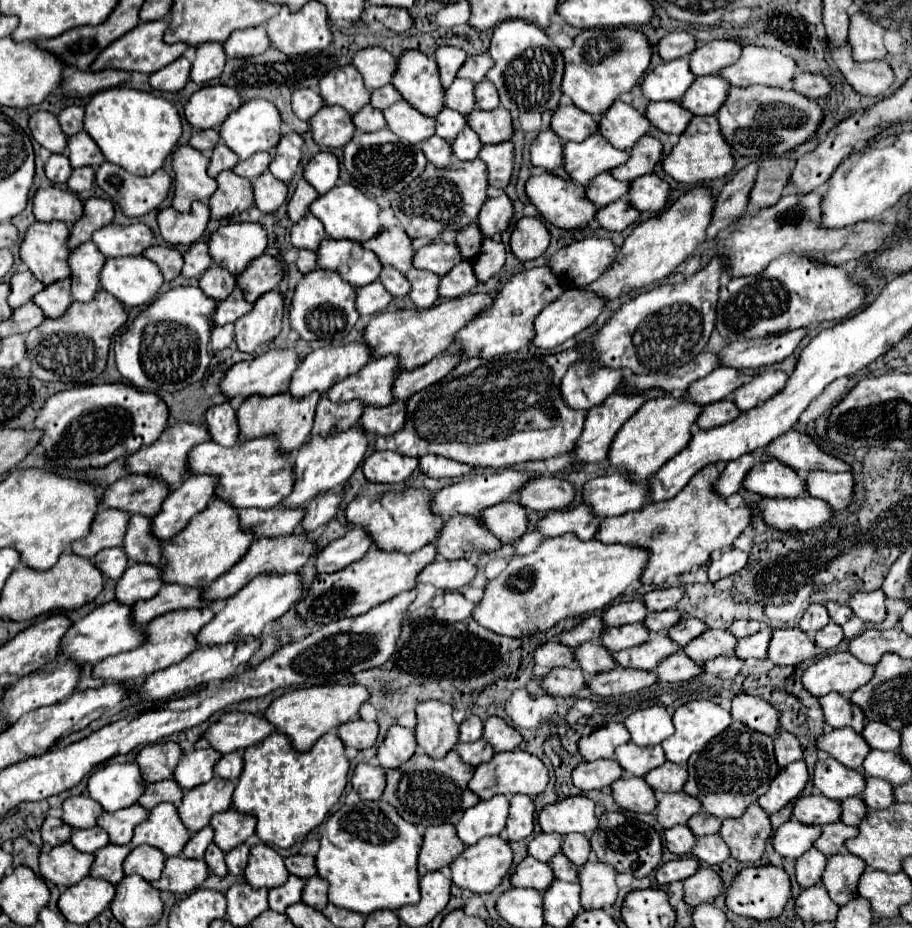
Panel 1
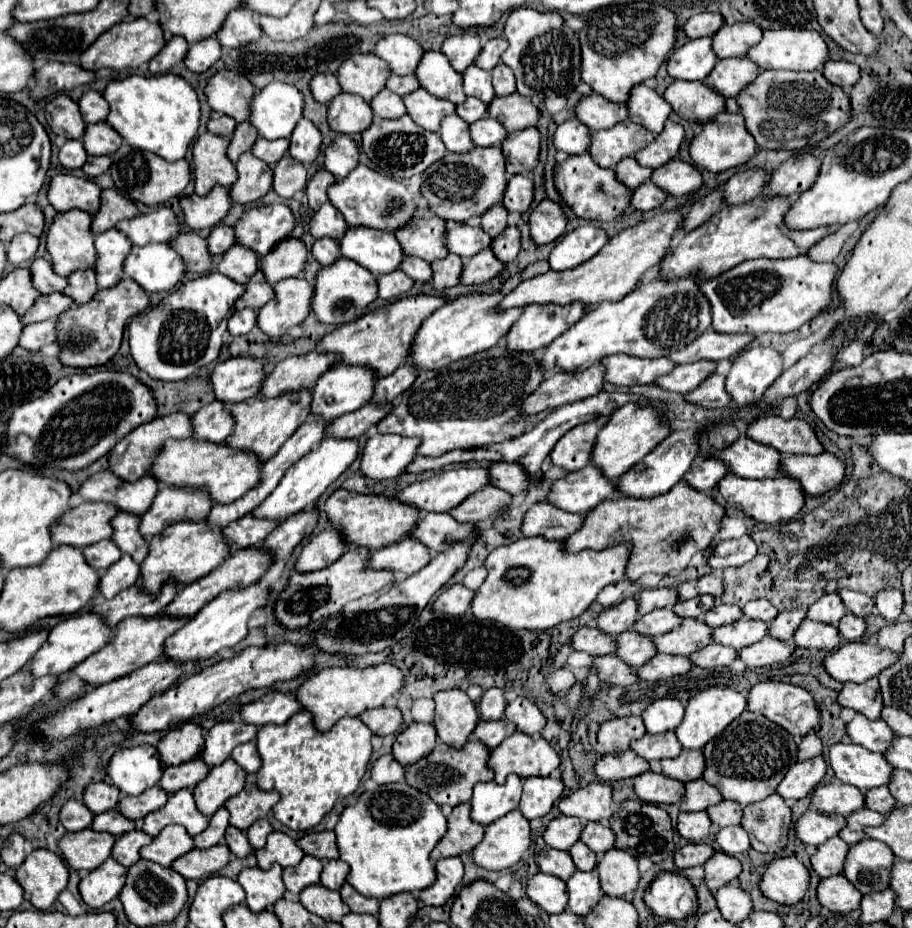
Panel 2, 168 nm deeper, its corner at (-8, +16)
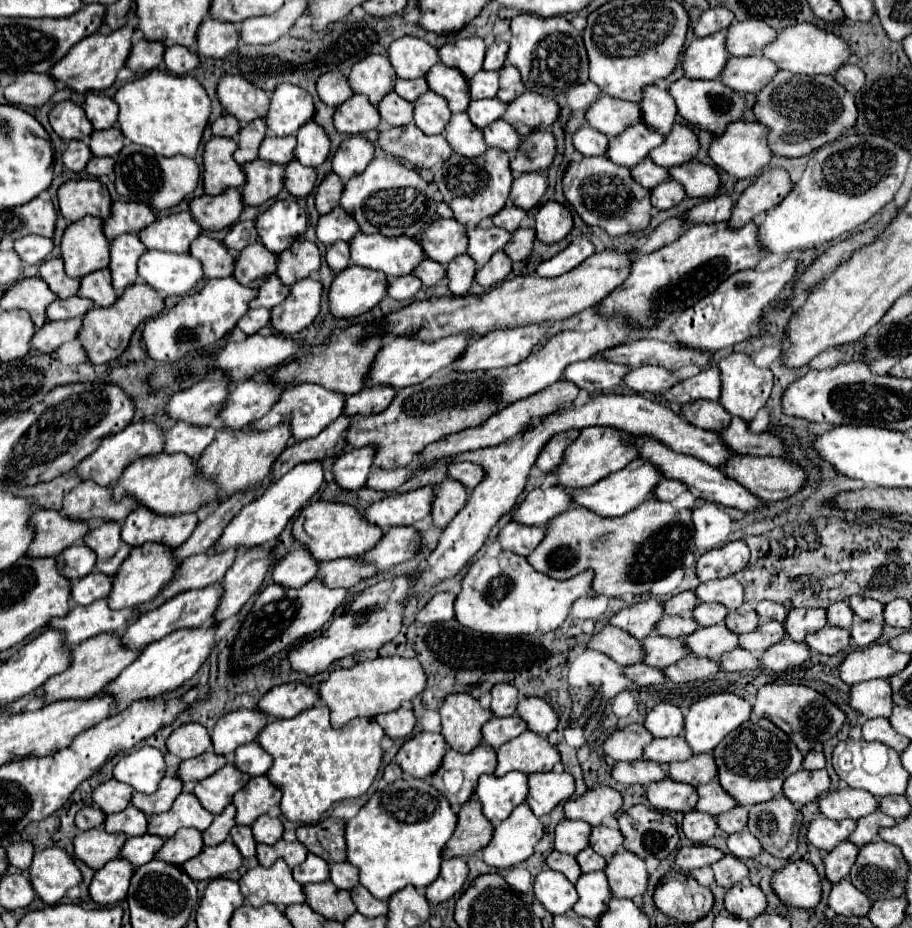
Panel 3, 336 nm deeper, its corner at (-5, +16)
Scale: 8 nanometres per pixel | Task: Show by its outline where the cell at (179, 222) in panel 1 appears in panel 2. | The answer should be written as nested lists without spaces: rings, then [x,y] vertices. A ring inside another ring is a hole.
[[[215,186],[213,192],[209,192],[207,196],[183,196],[179,198],[179,204],[185,214],[185,224],[191,230],[203,230],[217,226],[225,218],[231,206],[231,198],[225,186]]]

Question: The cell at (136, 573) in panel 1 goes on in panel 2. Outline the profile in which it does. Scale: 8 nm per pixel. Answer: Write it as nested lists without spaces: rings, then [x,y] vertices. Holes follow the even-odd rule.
[[[121,556],[117,564],[113,564],[99,582],[99,592],[105,598],[115,598],[119,592],[137,584],[141,578],[141,566],[131,560],[131,556]]]

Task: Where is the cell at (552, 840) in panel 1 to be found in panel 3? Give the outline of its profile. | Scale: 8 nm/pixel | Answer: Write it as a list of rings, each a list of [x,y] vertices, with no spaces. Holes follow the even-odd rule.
[[[564,820],[556,826],[554,832],[554,846],[558,852],[566,852],[576,856],[584,848],[590,846],[590,824],[582,820]]]

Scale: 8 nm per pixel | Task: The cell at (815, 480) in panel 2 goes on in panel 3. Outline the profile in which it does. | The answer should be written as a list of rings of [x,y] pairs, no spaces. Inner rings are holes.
[[[734,456],[734,460],[724,462],[722,472],[736,480],[738,484],[742,484],[744,488],[748,488],[748,492],[752,492],[754,496],[760,496],[760,500],[764,502],[776,502],[776,500],[784,500],[794,496],[806,482],[806,472],[802,468],[798,468],[796,464],[784,460],[784,458],[754,458],[754,456]]]

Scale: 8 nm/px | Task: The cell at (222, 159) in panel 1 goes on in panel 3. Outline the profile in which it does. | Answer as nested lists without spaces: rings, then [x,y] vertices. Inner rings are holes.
[[[264,118],[252,120],[242,126],[242,130],[238,134],[240,146],[234,154],[234,160],[238,164],[246,164],[246,162],[252,162],[258,158],[258,148],[262,144],[262,140],[266,138],[266,130],[268,130],[268,126],[264,124]]]

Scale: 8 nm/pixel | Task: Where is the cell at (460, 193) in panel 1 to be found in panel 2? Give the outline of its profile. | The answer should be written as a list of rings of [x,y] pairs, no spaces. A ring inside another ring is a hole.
[[[475,146],[473,152],[465,154],[447,154],[443,160],[431,164],[423,172],[423,186],[421,196],[429,202],[429,208],[443,220],[465,222],[475,214],[483,214],[491,206],[499,204],[505,192],[505,158],[499,146],[479,148]]]

